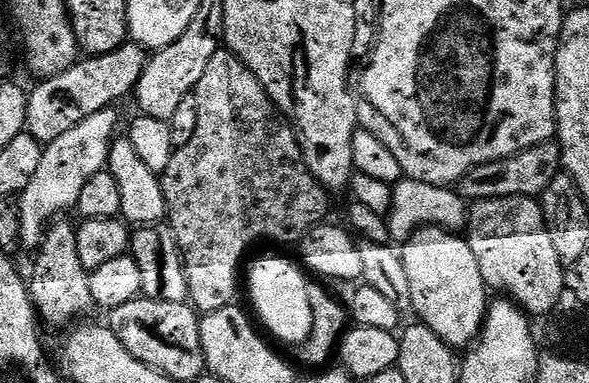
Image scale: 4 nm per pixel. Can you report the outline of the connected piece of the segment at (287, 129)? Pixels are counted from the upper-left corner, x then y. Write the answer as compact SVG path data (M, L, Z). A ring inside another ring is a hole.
M222 50L211 54L211 62L207 62L207 71L203 73L203 78L199 78L193 95L198 103L199 120L196 123L191 142L185 146L179 146L173 151L173 157L171 163L167 165L167 170L163 170L159 175L163 198L165 199L167 227L172 230L175 242L179 246L181 257L185 263L185 273L189 279L189 300L198 313L204 314L228 308L236 301L233 299L237 296L237 275L241 272L241 263L245 260L245 251L256 240L278 240L281 244L295 243L294 245L304 241L305 237L324 221L321 219L329 212L331 196L326 188L311 174L311 170L305 161L301 141L292 123L287 119L285 113L278 108L274 100L269 97L263 82L259 82L259 78L255 78L255 74L251 74L249 67L233 52Z

